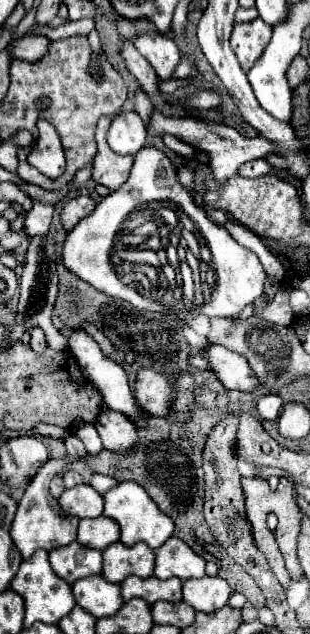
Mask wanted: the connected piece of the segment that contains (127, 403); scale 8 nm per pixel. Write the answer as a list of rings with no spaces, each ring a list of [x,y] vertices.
[[[75,327],[75,329],[71,331],[71,335],[69,335],[67,341],[69,341],[69,349],[71,349],[73,357],[77,359],[77,363],[79,363],[79,367],[81,367],[83,375],[85,375],[87,381],[91,381],[91,383],[97,387],[97,391],[103,395],[105,405],[107,405],[109,409],[113,409],[113,411],[123,413],[129,421],[137,423],[139,427],[141,427],[141,423],[147,423],[147,421],[143,421],[143,413],[137,411],[137,403],[135,403],[135,399],[133,399],[133,395],[131,395],[129,381],[127,381],[127,375],[125,375],[123,367],[117,365],[115,361],[111,361],[109,357],[105,357],[105,355],[101,353],[99,345],[95,343],[95,339],[93,339],[83,327]]]

